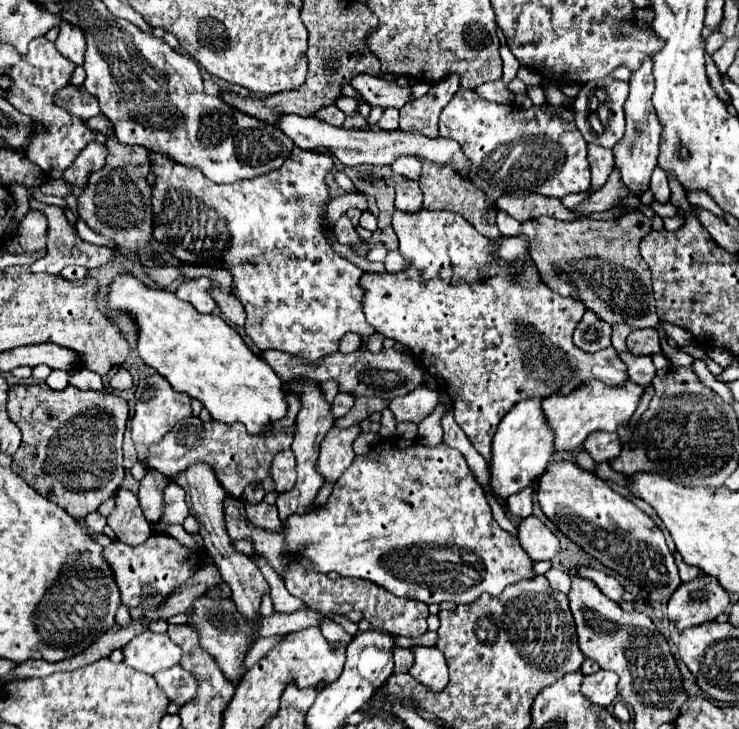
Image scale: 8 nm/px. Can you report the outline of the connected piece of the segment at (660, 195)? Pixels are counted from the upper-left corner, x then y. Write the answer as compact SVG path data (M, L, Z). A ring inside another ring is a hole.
M659 167L655 169L655 175L651 177L651 191L653 191L653 195L655 195L655 201L659 201L659 203L669 203L671 189L669 189L667 177L663 175L663 171L659 171Z

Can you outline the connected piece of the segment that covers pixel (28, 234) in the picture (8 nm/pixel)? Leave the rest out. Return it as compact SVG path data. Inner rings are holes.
M29 209L23 221L17 227L17 241L25 251L39 251L45 249L47 243L47 217L37 211Z

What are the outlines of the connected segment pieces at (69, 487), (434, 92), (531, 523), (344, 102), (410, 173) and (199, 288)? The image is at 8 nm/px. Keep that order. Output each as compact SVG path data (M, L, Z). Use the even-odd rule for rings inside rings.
M45 383L13 385L9 389L7 413L23 435L21 447L13 455L11 471L23 477L29 487L35 487L35 491L45 495L49 501L63 507L71 517L87 517L121 487L125 477L121 445L129 417L129 405L123 399L113 397L107 391L81 391L73 385L67 385L63 391L53 391Z
M449 75L443 81L435 83L427 95L415 99L403 107L399 125L403 131L421 131L423 135L437 137L437 119L443 107L451 101L455 91L459 89L459 75Z
M527 517L519 525L519 541L531 561L553 559L559 553L559 539L539 519Z
M341 97L341 99L337 101L337 107L339 107L345 115L355 115L355 113L359 111L359 103L357 103L357 99L353 99L353 97Z
M399 157L391 169L399 175L405 175L411 181L419 181L421 179L421 161L415 157Z
M207 277L193 279L193 281L183 281L177 287L177 297L191 303L199 313L213 313L213 309L217 305L209 295L209 287L211 287L211 281Z

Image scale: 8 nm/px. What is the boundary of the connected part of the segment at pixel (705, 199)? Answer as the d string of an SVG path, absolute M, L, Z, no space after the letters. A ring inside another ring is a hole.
M689 191L686 194L687 200L695 206L709 210L718 217L723 217L723 210L710 198L705 191Z

